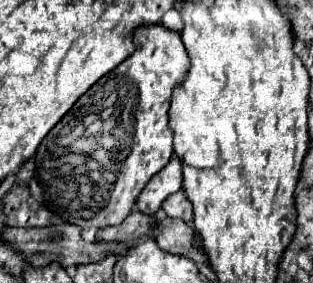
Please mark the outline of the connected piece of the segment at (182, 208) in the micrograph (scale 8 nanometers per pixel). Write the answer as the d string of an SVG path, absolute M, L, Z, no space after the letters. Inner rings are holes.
M180 189L178 193L172 193L172 197L168 197L162 203L162 209L170 217L178 217L178 219L184 219L184 221L192 219L192 203L188 201L184 189Z

